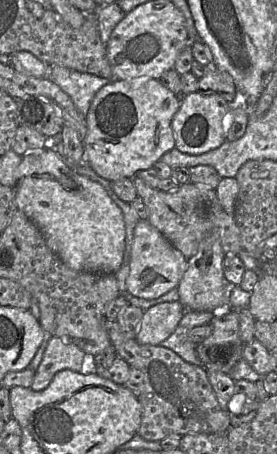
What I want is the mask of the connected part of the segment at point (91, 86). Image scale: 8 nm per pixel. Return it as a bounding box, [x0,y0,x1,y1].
[49,66,110,117]

